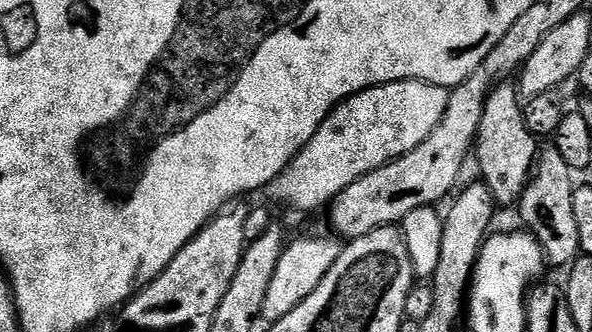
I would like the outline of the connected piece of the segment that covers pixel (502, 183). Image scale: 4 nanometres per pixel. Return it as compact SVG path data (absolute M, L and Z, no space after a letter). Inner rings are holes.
M502 80L490 90L485 107L483 108L483 116L479 120L479 132L475 143L475 156L479 160L479 168L481 169L481 181L485 187L491 192L494 203L498 207L509 206L520 203L521 194L525 190L533 173L533 167L537 161L539 153L539 139L537 135L530 132L525 123L525 112L523 109L523 99L518 83L513 80Z

